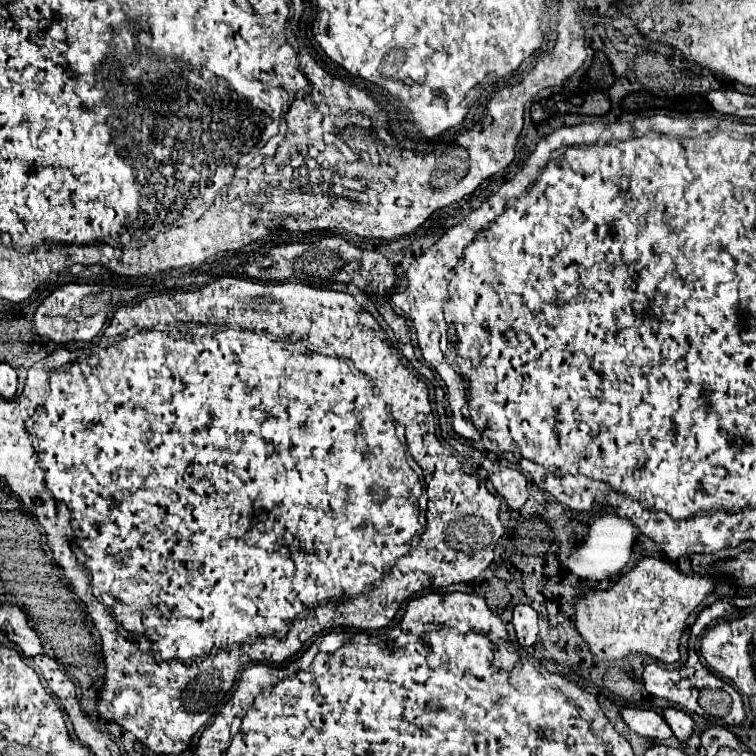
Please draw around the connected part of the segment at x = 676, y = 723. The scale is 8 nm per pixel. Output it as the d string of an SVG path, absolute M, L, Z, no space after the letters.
M667 707L663 709L663 717L667 721L667 725L671 727L673 735L679 739L679 741L687 741L693 733L693 721L691 717L681 711L681 709L675 709L675 707Z

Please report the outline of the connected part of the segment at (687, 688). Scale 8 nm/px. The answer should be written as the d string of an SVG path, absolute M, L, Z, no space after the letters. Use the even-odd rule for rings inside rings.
M647 665L643 669L643 685L645 685L647 693L653 697L663 697L669 703L679 705L681 709L709 717L697 703L699 689L691 687L689 679L683 679L679 675L679 671L669 671L659 665Z

